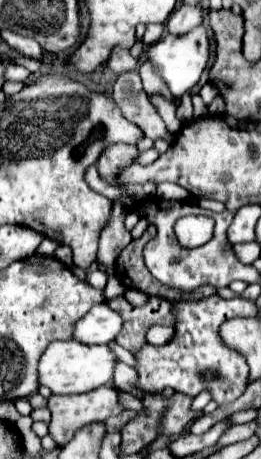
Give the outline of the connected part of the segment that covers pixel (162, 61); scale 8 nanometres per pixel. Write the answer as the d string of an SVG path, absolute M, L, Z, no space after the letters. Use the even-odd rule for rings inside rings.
M200 25L200 27L196 27L196 31L190 31L184 37L164 35L160 41L156 41L154 45L148 47L148 61L152 63L152 67L160 75L160 79L168 85L170 93L176 99L182 97L188 89L192 89L198 83L198 79L202 75L202 69L206 67L206 61L208 61L208 35L206 35L206 29Z

